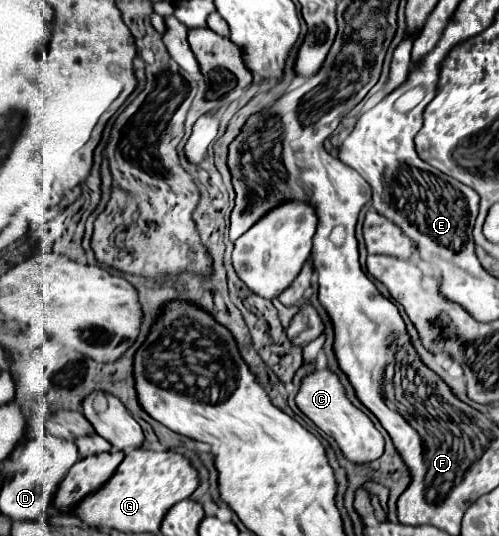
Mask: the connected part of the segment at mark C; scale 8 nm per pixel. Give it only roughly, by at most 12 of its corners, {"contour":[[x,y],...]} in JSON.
{"contour":[[333,370],[301,380],[295,404],[351,462],[383,454],[383,436]]}

